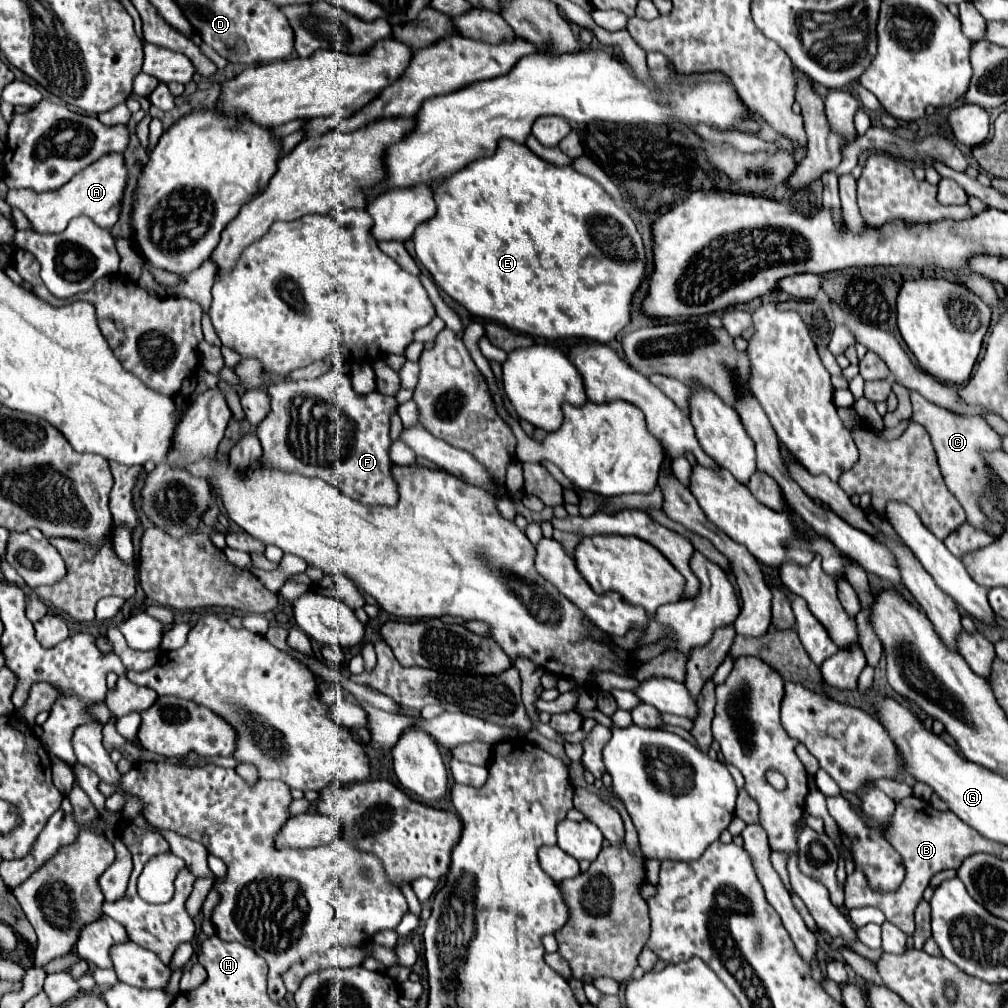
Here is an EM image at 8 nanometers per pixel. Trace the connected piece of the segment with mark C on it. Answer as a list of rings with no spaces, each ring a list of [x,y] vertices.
[[[910,392],[910,396],[912,396],[910,400],[912,400],[912,410],[914,410],[914,422],[922,424],[926,428],[926,432],[930,434],[930,440],[932,440],[932,446],[934,446],[934,452],[938,458],[938,466],[940,466],[940,472],[944,476],[948,490],[960,500],[970,524],[998,534],[1002,530],[1002,526],[992,522],[990,518],[986,518],[980,512],[978,494],[984,494],[994,482],[994,474],[984,464],[980,452],[982,450],[1000,450],[1000,436],[978,416],[958,416],[942,406],[928,402],[918,392]]]

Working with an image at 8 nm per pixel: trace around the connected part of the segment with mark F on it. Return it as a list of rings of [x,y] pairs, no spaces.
[[[330,370],[314,380],[282,380],[268,386],[270,414],[258,424],[258,438],[264,448],[264,460],[280,470],[302,476],[322,478],[338,486],[346,496],[368,506],[396,506],[396,482],[390,476],[390,414],[398,408],[396,398],[380,392],[356,394],[350,378],[340,370]]]

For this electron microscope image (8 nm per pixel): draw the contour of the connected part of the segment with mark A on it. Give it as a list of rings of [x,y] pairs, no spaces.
[[[104,154],[94,164],[86,166],[82,172],[78,172],[64,188],[58,188],[56,192],[44,192],[36,196],[36,192],[12,192],[8,190],[6,202],[8,206],[20,208],[26,218],[32,222],[36,232],[48,232],[58,234],[64,232],[68,222],[76,216],[88,216],[94,220],[100,228],[110,230],[122,212],[122,196],[128,184],[128,168],[122,154]]]

